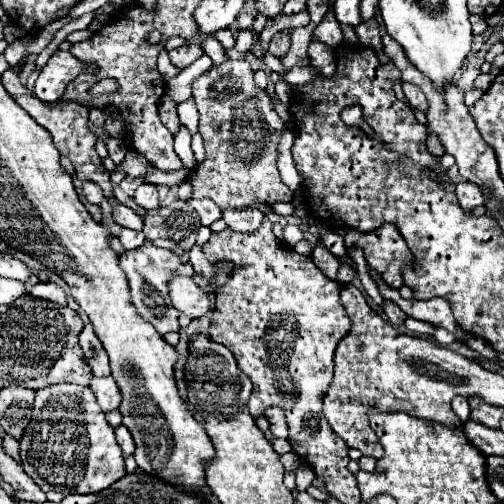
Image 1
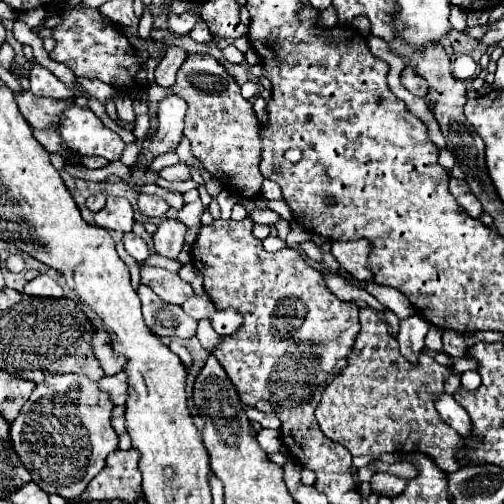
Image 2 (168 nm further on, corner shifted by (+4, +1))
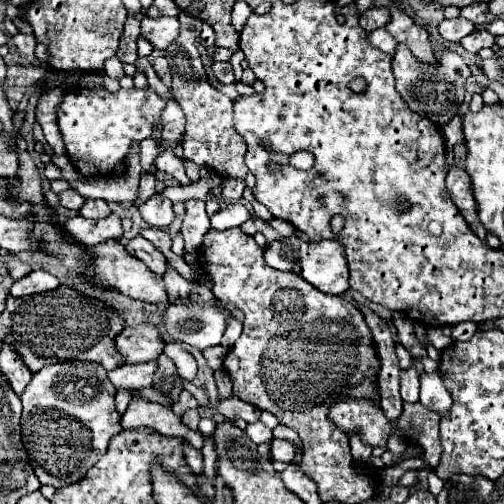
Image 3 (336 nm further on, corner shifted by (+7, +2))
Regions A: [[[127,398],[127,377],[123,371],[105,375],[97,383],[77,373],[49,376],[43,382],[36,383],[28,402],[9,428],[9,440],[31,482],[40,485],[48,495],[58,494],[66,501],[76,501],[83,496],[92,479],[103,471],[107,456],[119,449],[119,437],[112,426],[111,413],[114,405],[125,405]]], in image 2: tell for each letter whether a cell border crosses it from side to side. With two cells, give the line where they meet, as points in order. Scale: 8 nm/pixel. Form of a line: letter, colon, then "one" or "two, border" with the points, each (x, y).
A: two, border (97, 382), (98, 387), (114, 404)

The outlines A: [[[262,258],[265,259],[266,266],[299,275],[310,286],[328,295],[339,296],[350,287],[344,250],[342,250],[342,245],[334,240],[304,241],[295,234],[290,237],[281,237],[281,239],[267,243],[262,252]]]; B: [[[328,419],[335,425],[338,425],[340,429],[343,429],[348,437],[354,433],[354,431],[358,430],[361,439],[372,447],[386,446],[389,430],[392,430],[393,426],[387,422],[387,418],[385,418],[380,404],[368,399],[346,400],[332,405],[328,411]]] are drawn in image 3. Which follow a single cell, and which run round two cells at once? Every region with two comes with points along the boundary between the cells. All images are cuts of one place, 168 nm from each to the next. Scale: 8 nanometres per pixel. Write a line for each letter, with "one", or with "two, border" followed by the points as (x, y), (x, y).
A: one
B: one

